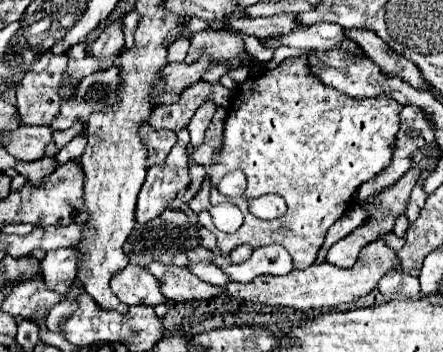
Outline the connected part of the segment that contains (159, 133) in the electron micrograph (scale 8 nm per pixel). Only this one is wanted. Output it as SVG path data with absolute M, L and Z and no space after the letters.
M143 124L139 134L149 150L147 166L161 164L161 160L165 160L165 156L173 148L173 144L177 144L177 134L173 130L151 130L149 124Z

